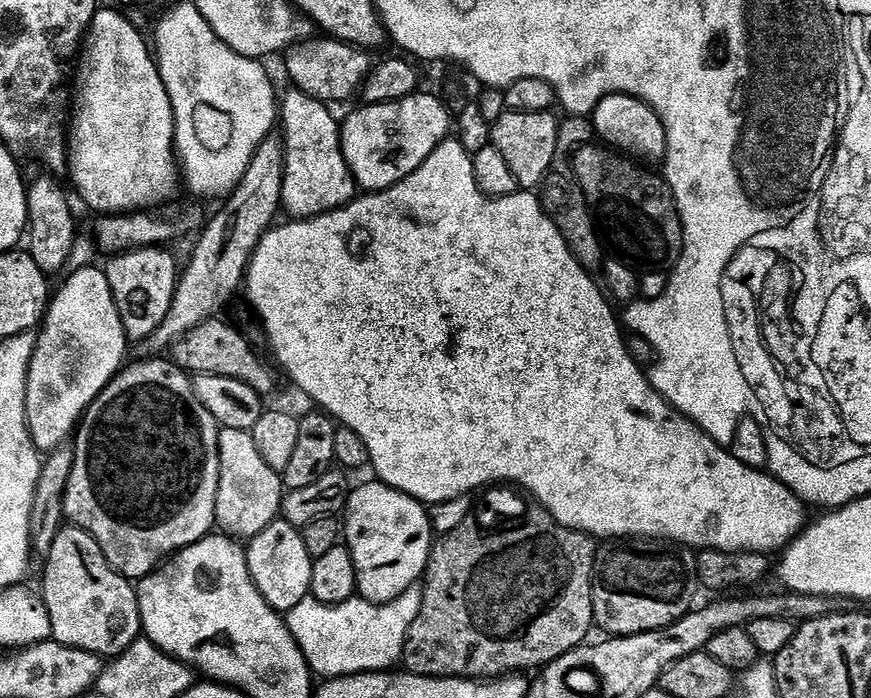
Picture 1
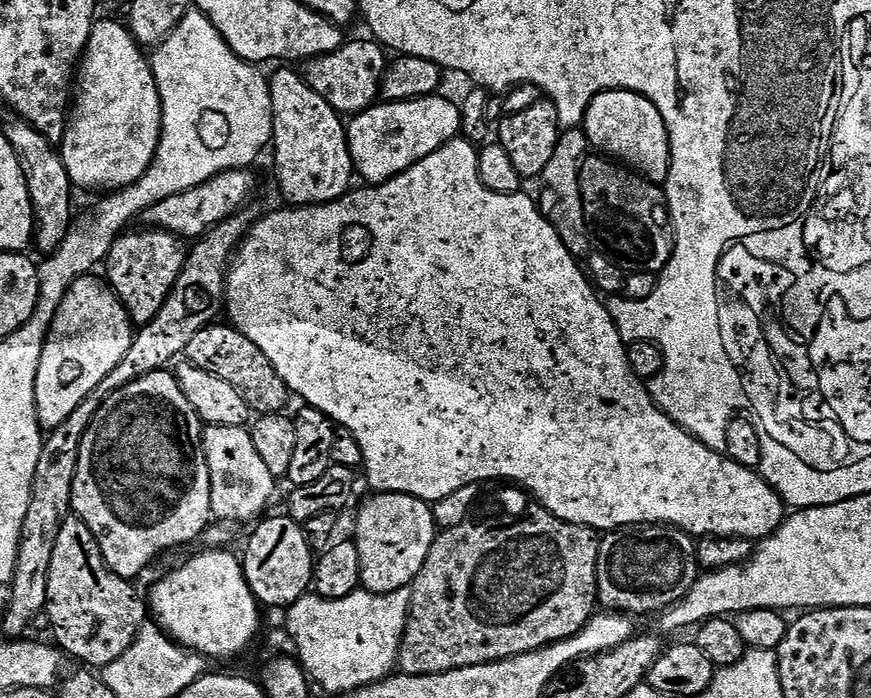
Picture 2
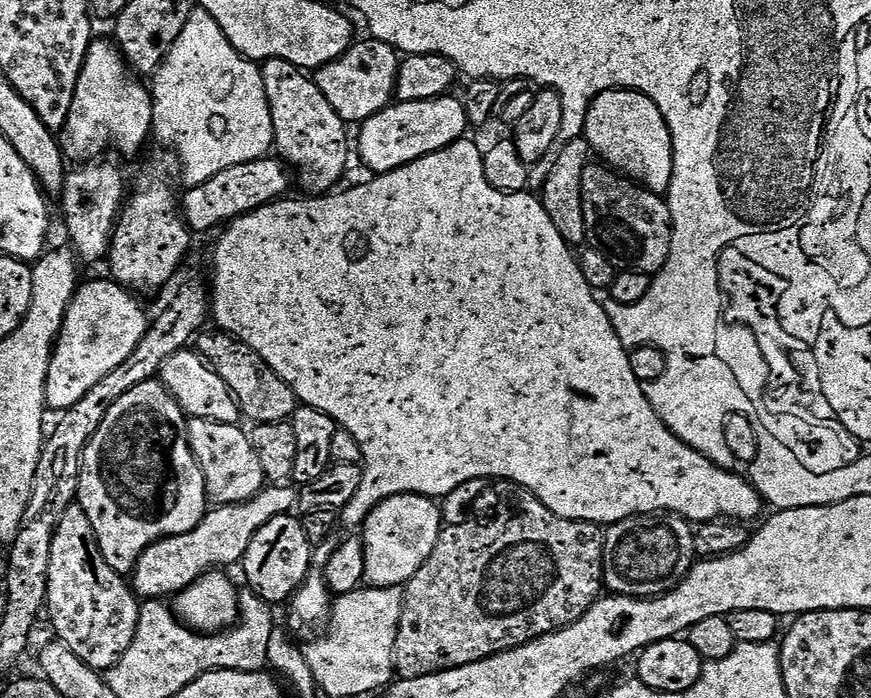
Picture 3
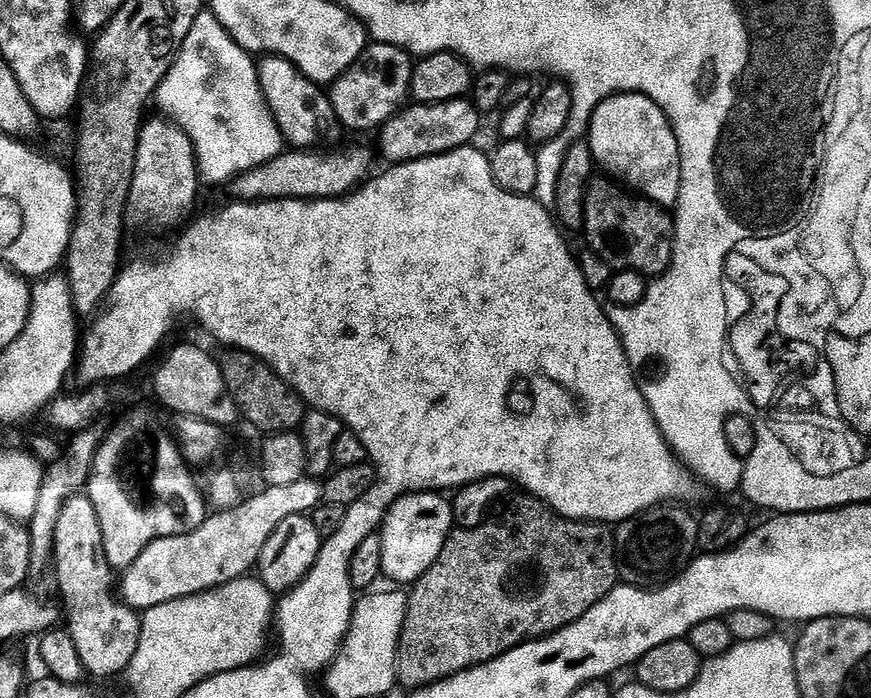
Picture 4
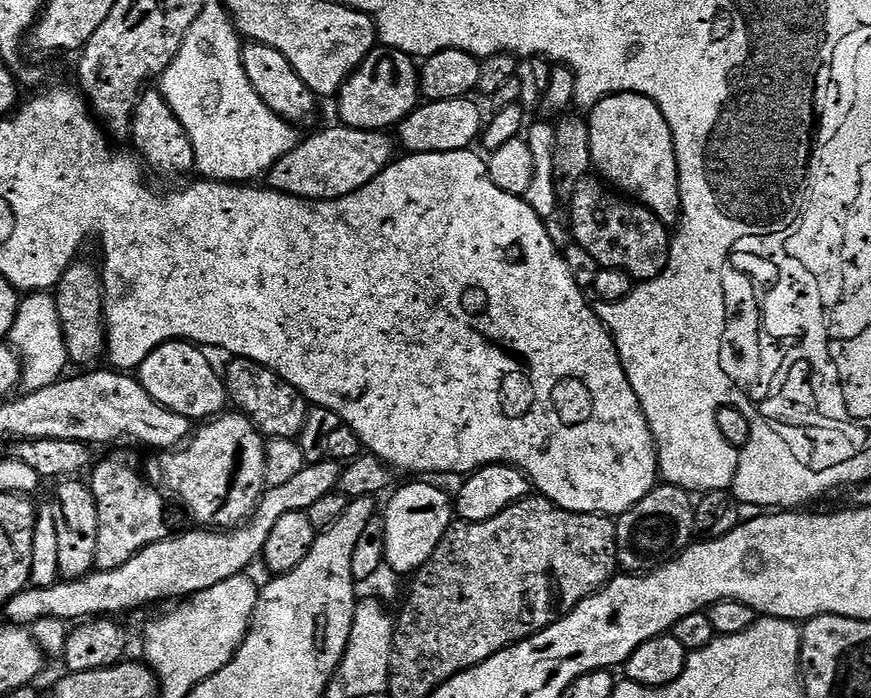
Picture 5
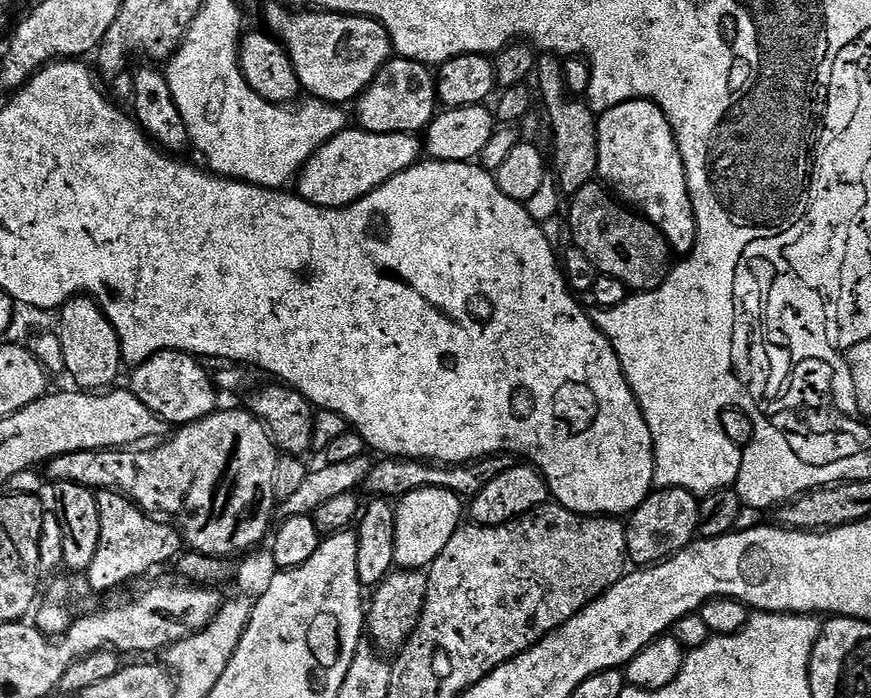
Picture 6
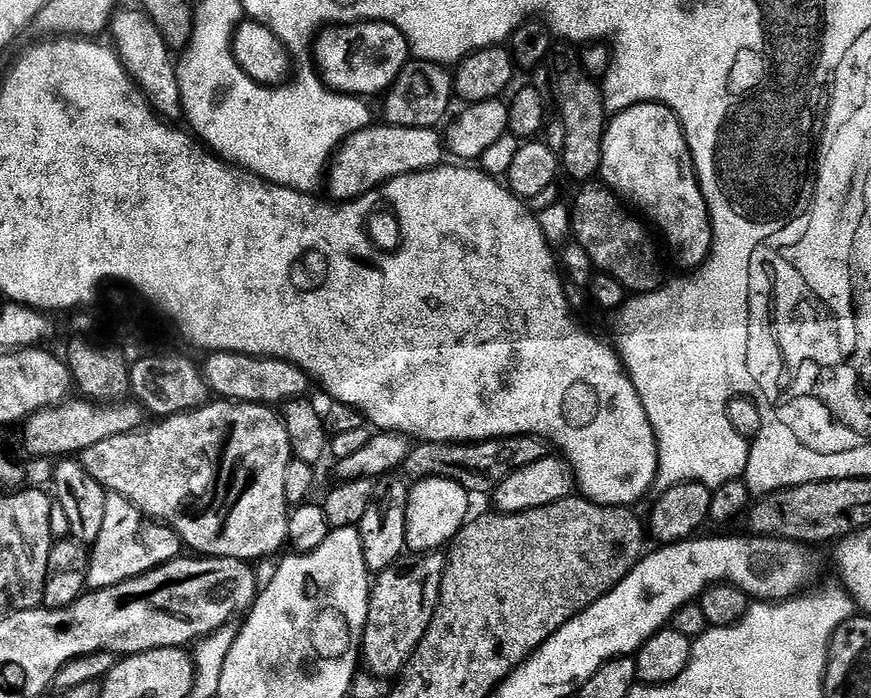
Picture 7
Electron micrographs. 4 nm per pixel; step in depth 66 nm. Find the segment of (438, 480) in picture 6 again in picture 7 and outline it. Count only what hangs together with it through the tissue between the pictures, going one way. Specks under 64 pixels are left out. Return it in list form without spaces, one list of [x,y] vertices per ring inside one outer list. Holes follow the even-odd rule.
[[[503,436],[497,440],[480,440],[476,444],[420,442],[409,447],[402,472],[405,472],[403,475],[412,482],[442,478],[458,482],[458,486],[462,486],[470,494],[491,494],[501,482],[510,478],[510,474],[514,474],[514,470],[522,470],[522,466],[530,466],[530,462],[545,459],[544,448],[546,449],[545,443],[533,436]]]

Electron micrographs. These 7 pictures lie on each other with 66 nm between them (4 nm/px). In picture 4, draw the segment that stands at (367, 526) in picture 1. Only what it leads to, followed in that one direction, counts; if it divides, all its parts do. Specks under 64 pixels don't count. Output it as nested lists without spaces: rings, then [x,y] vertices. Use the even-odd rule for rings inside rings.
[[[435,491],[410,492],[396,499],[384,513],[384,521],[378,529],[381,544],[379,571],[384,576],[386,574],[400,584],[411,586],[422,578],[422,574],[426,574],[426,570],[430,570],[430,566],[436,561],[442,546],[454,528],[452,505],[447,499],[443,500],[440,496],[443,495],[437,494]]]

